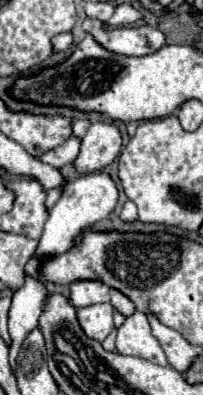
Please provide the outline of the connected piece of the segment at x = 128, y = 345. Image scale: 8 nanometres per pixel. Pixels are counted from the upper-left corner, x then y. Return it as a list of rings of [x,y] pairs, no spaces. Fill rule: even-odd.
[[[135,311],[117,329],[117,351],[121,355],[143,357],[157,365],[169,365],[159,341],[151,333],[151,325],[145,313]]]

